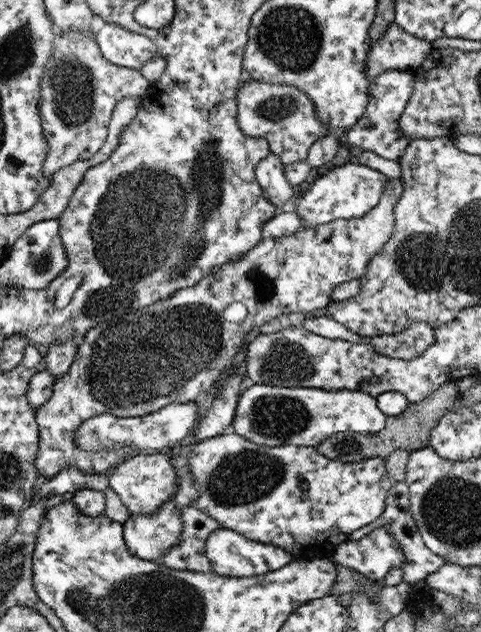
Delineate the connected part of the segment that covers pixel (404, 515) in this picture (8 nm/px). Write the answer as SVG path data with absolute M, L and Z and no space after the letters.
M393 481L392 487L390 487L384 498L383 512L372 523L354 530L350 535L350 539L356 541L374 529L383 528L388 533L391 533L396 538L405 559L399 567L402 572L403 582L413 586L418 581L425 579L426 574L432 573L441 565L444 565L445 561L441 557L434 555L434 552L424 545L410 513L408 492L407 485L403 481Z

